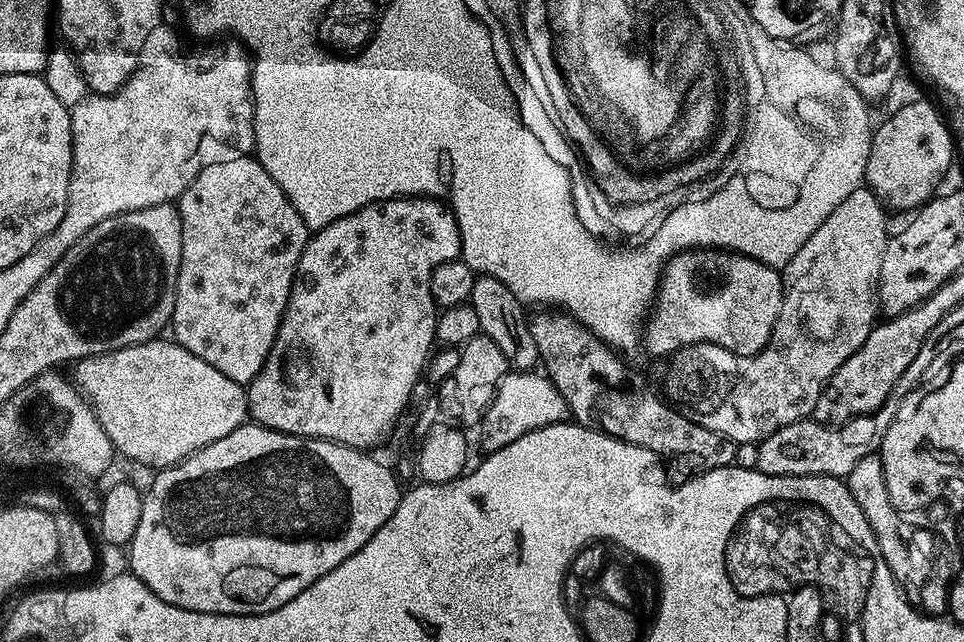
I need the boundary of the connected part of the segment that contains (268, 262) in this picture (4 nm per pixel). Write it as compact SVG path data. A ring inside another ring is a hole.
M251 155L203 168L198 178L186 186L178 207L182 218L182 262L171 335L190 354L202 358L202 362L210 362L226 378L247 386L262 370L274 346L292 286L298 279L298 262L310 239L310 230L278 182Z

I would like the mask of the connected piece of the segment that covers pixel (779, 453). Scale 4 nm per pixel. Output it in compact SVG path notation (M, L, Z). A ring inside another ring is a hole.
M888 396L882 407L867 416L852 416L840 428L828 428L815 419L796 420L790 426L767 436L757 445L759 468L773 476L839 476L846 478L862 458L877 453L886 431L894 420L900 400Z

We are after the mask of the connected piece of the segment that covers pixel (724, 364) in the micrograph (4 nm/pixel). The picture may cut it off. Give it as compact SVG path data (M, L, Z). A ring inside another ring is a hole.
M717 344L686 346L680 352L673 352L667 364L668 373L664 376L663 395L673 405L683 406L685 409L693 408L688 410L696 414L716 412L718 406L728 403L730 390L736 385L736 377L742 371L741 357Z

